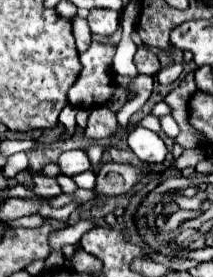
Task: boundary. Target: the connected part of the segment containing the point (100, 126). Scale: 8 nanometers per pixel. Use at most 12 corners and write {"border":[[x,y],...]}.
{"border":[[94,107],[84,135],[94,141],[112,139],[116,113]]}

